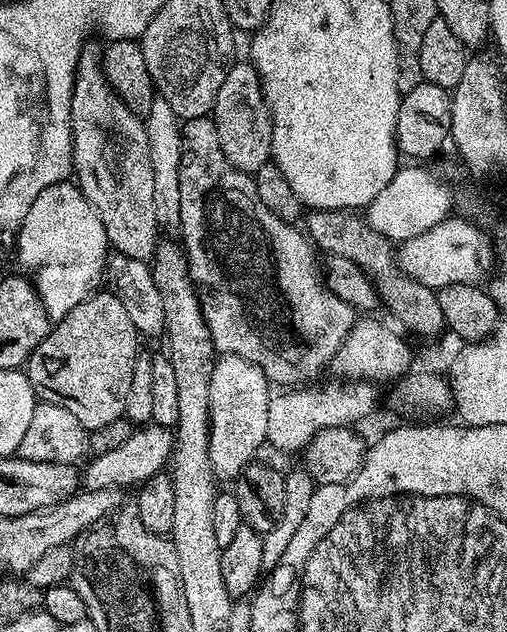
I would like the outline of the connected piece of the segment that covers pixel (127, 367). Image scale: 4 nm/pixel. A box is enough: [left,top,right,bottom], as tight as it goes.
[24,290,140,430]

